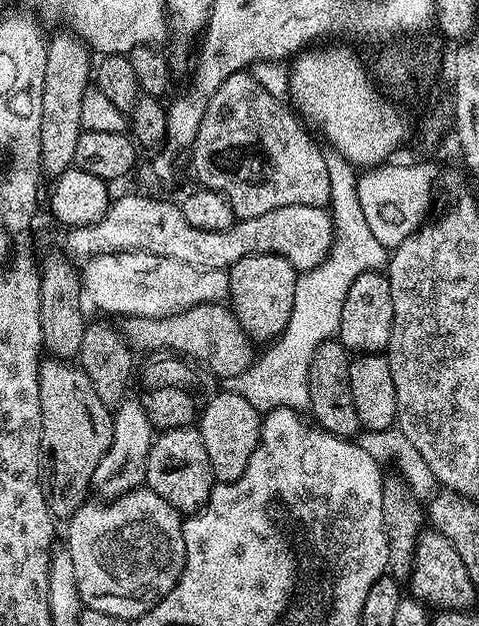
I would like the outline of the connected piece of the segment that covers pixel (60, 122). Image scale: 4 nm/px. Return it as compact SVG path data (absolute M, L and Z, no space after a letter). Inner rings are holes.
M58 31L46 42L48 63L44 67L44 115L40 115L40 159L42 172L53 179L68 171L76 155L76 139L83 133L80 103L92 85L92 50L72 31Z

